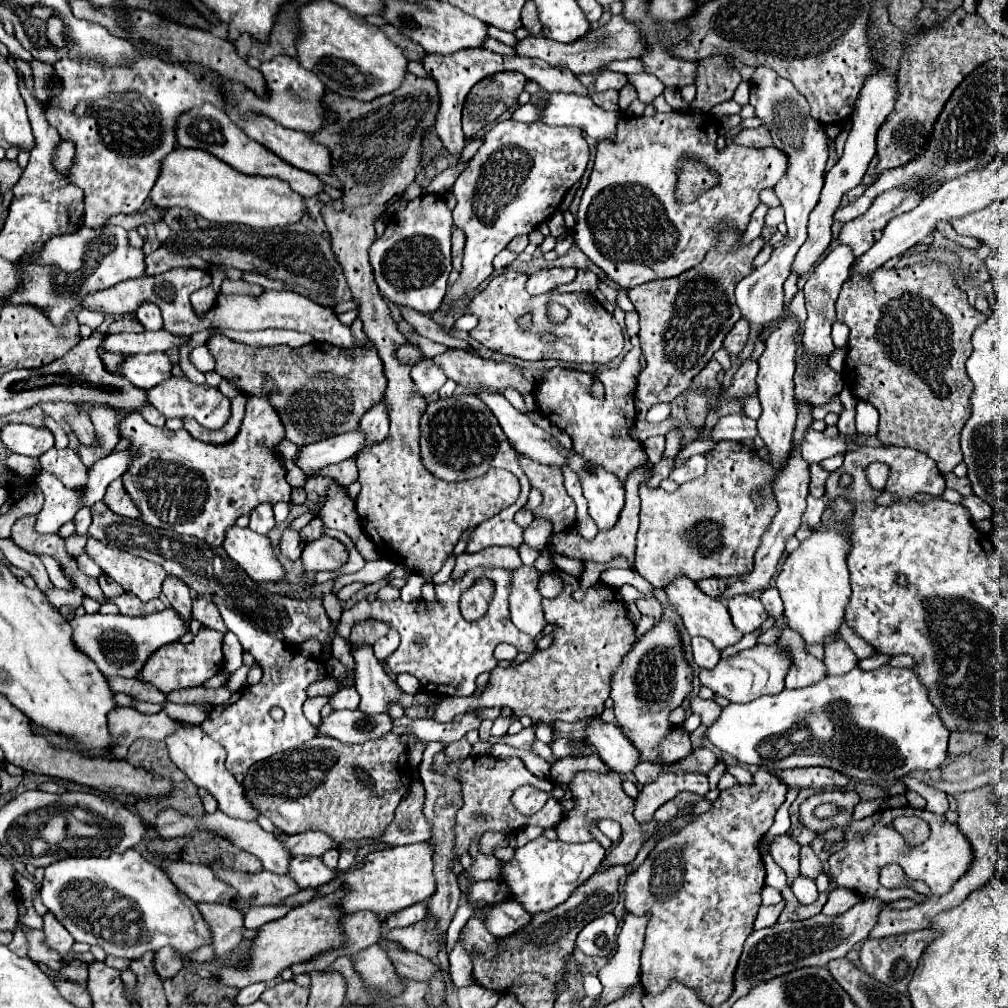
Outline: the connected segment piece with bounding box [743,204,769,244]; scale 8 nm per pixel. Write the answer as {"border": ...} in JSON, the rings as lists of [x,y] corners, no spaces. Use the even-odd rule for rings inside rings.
{"border":[[[759,204],[757,206],[757,210],[753,212],[753,216],[751,216],[751,220],[749,220],[749,224],[747,224],[747,230],[745,230],[745,234],[743,234],[743,244],[749,244],[749,240],[755,240],[755,238],[759,238],[761,236],[761,230],[763,230],[763,226],[765,226],[765,214],[767,214],[767,206],[765,204]]]}

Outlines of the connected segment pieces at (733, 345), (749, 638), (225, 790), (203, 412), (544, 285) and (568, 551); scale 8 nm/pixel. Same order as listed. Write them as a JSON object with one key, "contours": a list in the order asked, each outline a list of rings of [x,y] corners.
{"contours":[[[[741,318],[741,320],[731,328],[731,332],[725,336],[725,342],[723,342],[725,350],[727,350],[729,354],[739,354],[739,352],[743,350],[745,342],[747,342],[747,336],[749,336],[747,320]]],[[[755,630],[755,632],[749,632],[749,634],[745,634],[745,636],[741,638],[741,642],[739,642],[739,644],[735,644],[735,646],[727,648],[725,652],[721,652],[721,656],[731,656],[731,654],[735,654],[735,652],[739,652],[739,650],[747,650],[747,648],[755,646],[755,644],[757,644],[757,638],[759,638],[759,634],[761,634],[761,630]]],[[[201,726],[181,728],[175,734],[171,734],[165,742],[167,742],[167,748],[169,748],[171,760],[191,778],[191,782],[197,788],[205,788],[207,792],[211,792],[215,796],[215,800],[219,802],[219,810],[223,814],[227,814],[231,818],[239,818],[239,820],[255,820],[259,816],[259,810],[253,808],[253,804],[247,800],[243,784],[239,784],[235,780],[235,776],[231,772],[227,772],[225,750],[219,746],[219,742],[211,740],[201,730]]],[[[171,376],[163,384],[157,384],[147,392],[147,404],[155,406],[165,418],[195,418],[201,426],[209,430],[219,430],[227,424],[231,416],[229,398],[225,398],[217,388],[211,386],[195,386],[191,380]]],[[[575,268],[539,270],[539,272],[535,272],[535,274],[529,276],[529,280],[527,280],[527,292],[529,294],[543,294],[543,292],[549,292],[549,290],[557,288],[559,284],[573,282],[575,276],[577,276]]],[[[647,460],[643,462],[643,466],[635,468],[633,472],[629,472],[627,480],[625,480],[625,490],[627,490],[627,496],[625,496],[625,506],[623,506],[623,512],[619,512],[619,520],[615,524],[615,528],[609,528],[607,532],[599,532],[595,536],[595,540],[585,540],[579,536],[579,532],[575,528],[567,530],[567,532],[557,532],[551,536],[551,546],[555,552],[567,556],[567,558],[577,558],[577,560],[595,560],[599,564],[607,564],[609,560],[613,560],[615,556],[623,554],[627,556],[631,568],[633,568],[633,558],[635,558],[635,534],[637,534],[637,526],[639,526],[639,486],[645,478],[649,478],[653,472],[653,464]]]]}

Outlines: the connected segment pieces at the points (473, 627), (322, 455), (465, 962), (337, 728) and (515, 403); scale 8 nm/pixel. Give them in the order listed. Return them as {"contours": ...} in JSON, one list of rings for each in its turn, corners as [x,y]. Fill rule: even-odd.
{"contours":[[[[473,568],[469,572],[481,572],[483,578],[489,578],[495,582],[495,592],[489,602],[489,608],[483,618],[475,622],[465,622],[465,618],[459,612],[459,598],[467,590],[467,574],[455,582],[449,580],[445,584],[435,586],[435,600],[415,600],[405,604],[403,600],[393,600],[393,602],[381,602],[379,598],[369,602],[361,600],[353,608],[345,610],[341,614],[339,626],[335,626],[335,632],[341,638],[349,638],[349,630],[353,622],[361,622],[365,618],[375,618],[387,622],[391,628],[395,628],[401,636],[399,648],[385,660],[389,670],[393,674],[413,674],[419,682],[421,688],[427,694],[437,694],[437,696],[471,696],[475,688],[475,678],[483,672],[483,668],[495,668],[497,660],[493,658],[493,650],[499,642],[513,644],[519,652],[533,652],[537,646],[531,636],[519,632],[509,618],[509,588],[511,588],[511,572],[509,570],[497,570],[497,568]],[[413,634],[421,634],[425,638],[425,644],[415,646],[413,644]]],[[[347,432],[333,436],[329,440],[313,442],[299,448],[299,456],[295,456],[295,464],[303,470],[305,476],[315,474],[317,470],[323,470],[331,464],[339,464],[353,456],[363,446],[363,434],[359,432]]],[[[461,942],[455,944],[453,952],[449,954],[449,978],[451,978],[451,984],[455,988],[463,988],[463,986],[469,986],[473,984],[473,964],[471,964],[471,958],[467,956],[465,948]]],[[[333,710],[329,716],[321,718],[317,732],[339,742],[363,744],[367,740],[377,740],[379,736],[391,732],[391,728],[393,720],[387,714],[363,716],[359,710]]],[[[505,390],[505,394],[503,394],[509,402],[511,402],[511,406],[515,408],[515,410],[519,410],[521,414],[527,414],[529,412],[529,408],[527,408],[527,404],[525,404],[525,400],[523,400],[523,396],[519,394],[519,392],[515,392],[515,390]]]]}

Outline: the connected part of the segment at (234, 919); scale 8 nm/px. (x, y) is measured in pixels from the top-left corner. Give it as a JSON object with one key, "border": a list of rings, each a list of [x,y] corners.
{"border":[[[197,904],[199,912],[211,926],[213,948],[219,956],[227,956],[243,940],[243,916],[239,910],[223,904]]]}

